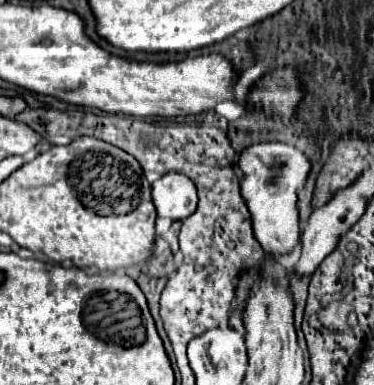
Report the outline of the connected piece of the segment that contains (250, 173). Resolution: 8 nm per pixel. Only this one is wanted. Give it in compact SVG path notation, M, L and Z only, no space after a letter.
M271 142L271 144L255 144L243 150L239 166L243 170L241 196L251 212L255 238L273 256L291 252L299 242L299 232L301 232L297 208L293 208L297 198L295 192L307 178L307 172L311 168L309 160L289 144Z

